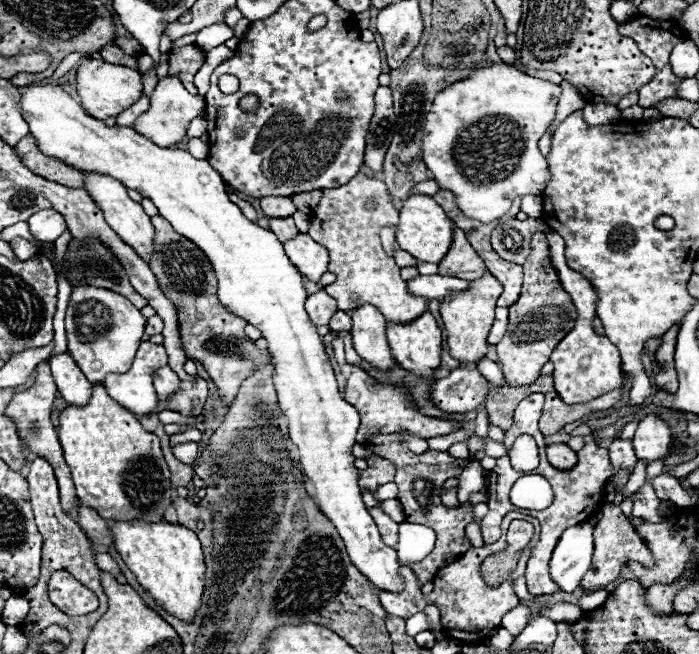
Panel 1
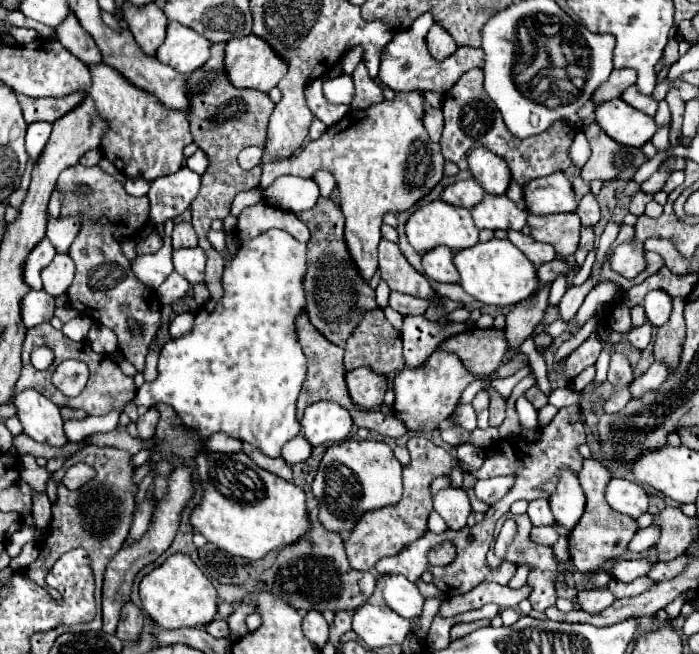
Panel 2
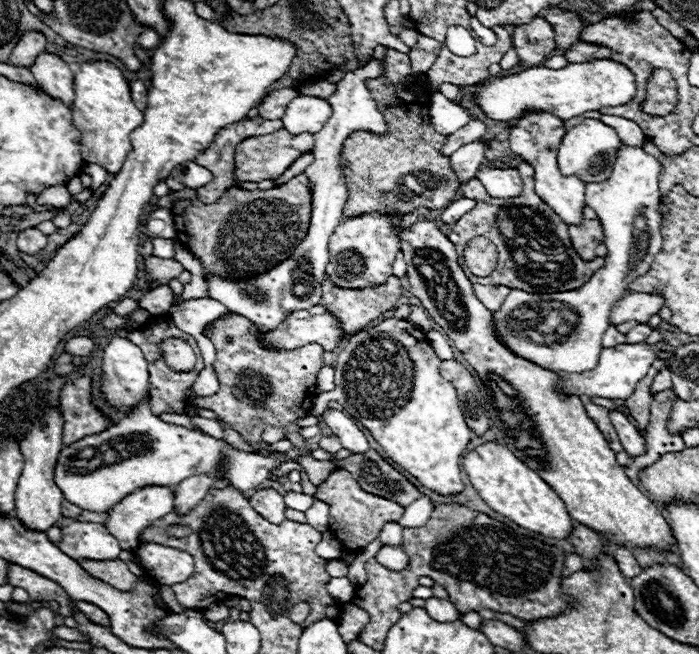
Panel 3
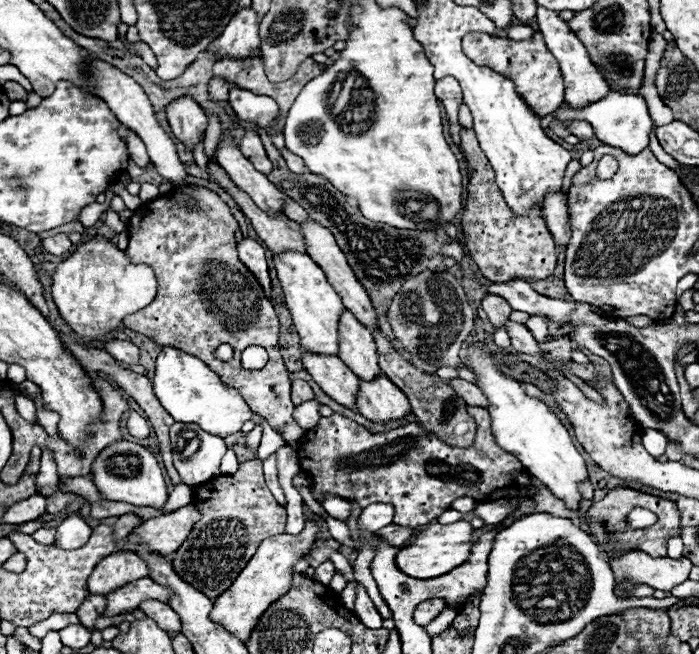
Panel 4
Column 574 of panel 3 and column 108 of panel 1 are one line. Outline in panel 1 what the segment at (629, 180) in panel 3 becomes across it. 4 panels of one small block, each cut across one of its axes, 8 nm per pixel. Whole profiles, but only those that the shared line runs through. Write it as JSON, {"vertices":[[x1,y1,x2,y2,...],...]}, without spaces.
{"vertices":[[74,286,66,310,68,352,90,384,102,384,108,372,126,372,132,366,144,334,146,318,122,294,96,286]]}

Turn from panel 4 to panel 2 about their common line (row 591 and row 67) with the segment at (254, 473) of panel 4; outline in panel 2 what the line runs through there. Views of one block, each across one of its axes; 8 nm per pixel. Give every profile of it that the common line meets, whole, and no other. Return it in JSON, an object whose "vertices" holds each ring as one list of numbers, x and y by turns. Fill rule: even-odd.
{"vertices":[[224,42,212,44,210,58,204,64,204,68,190,72,188,80,186,80,188,98,190,98,190,106,188,106,190,132,192,132,194,144,208,156,208,162,210,162,206,172,202,174,202,188,200,188,196,200,192,202,190,210,192,210,192,226,198,234,200,248,206,252,206,258,208,258,208,262,206,262,206,288,210,290,212,300,220,300,220,296,224,296,224,288,222,288,224,258,208,242,208,230,210,230,212,220,226,218,230,214,230,204,238,192,252,190,260,184,262,164,258,164,252,170,242,170,238,164,238,154,246,146,264,148,268,118,274,110,274,102,270,100,270,96,266,92,236,88,228,80,228,72,224,72,224,48,226,48],[222,124,228,124,228,126,222,128,218,134,208,130,208,128,216,128]]}

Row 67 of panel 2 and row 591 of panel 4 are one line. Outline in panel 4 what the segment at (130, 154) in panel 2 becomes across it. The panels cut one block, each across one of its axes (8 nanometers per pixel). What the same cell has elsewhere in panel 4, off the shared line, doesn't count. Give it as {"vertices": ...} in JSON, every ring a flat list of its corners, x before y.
{"vertices":[[114,552,104,556,88,576,88,590,94,594,108,594,124,582,134,582,136,578,148,576,146,562,134,552]]}

